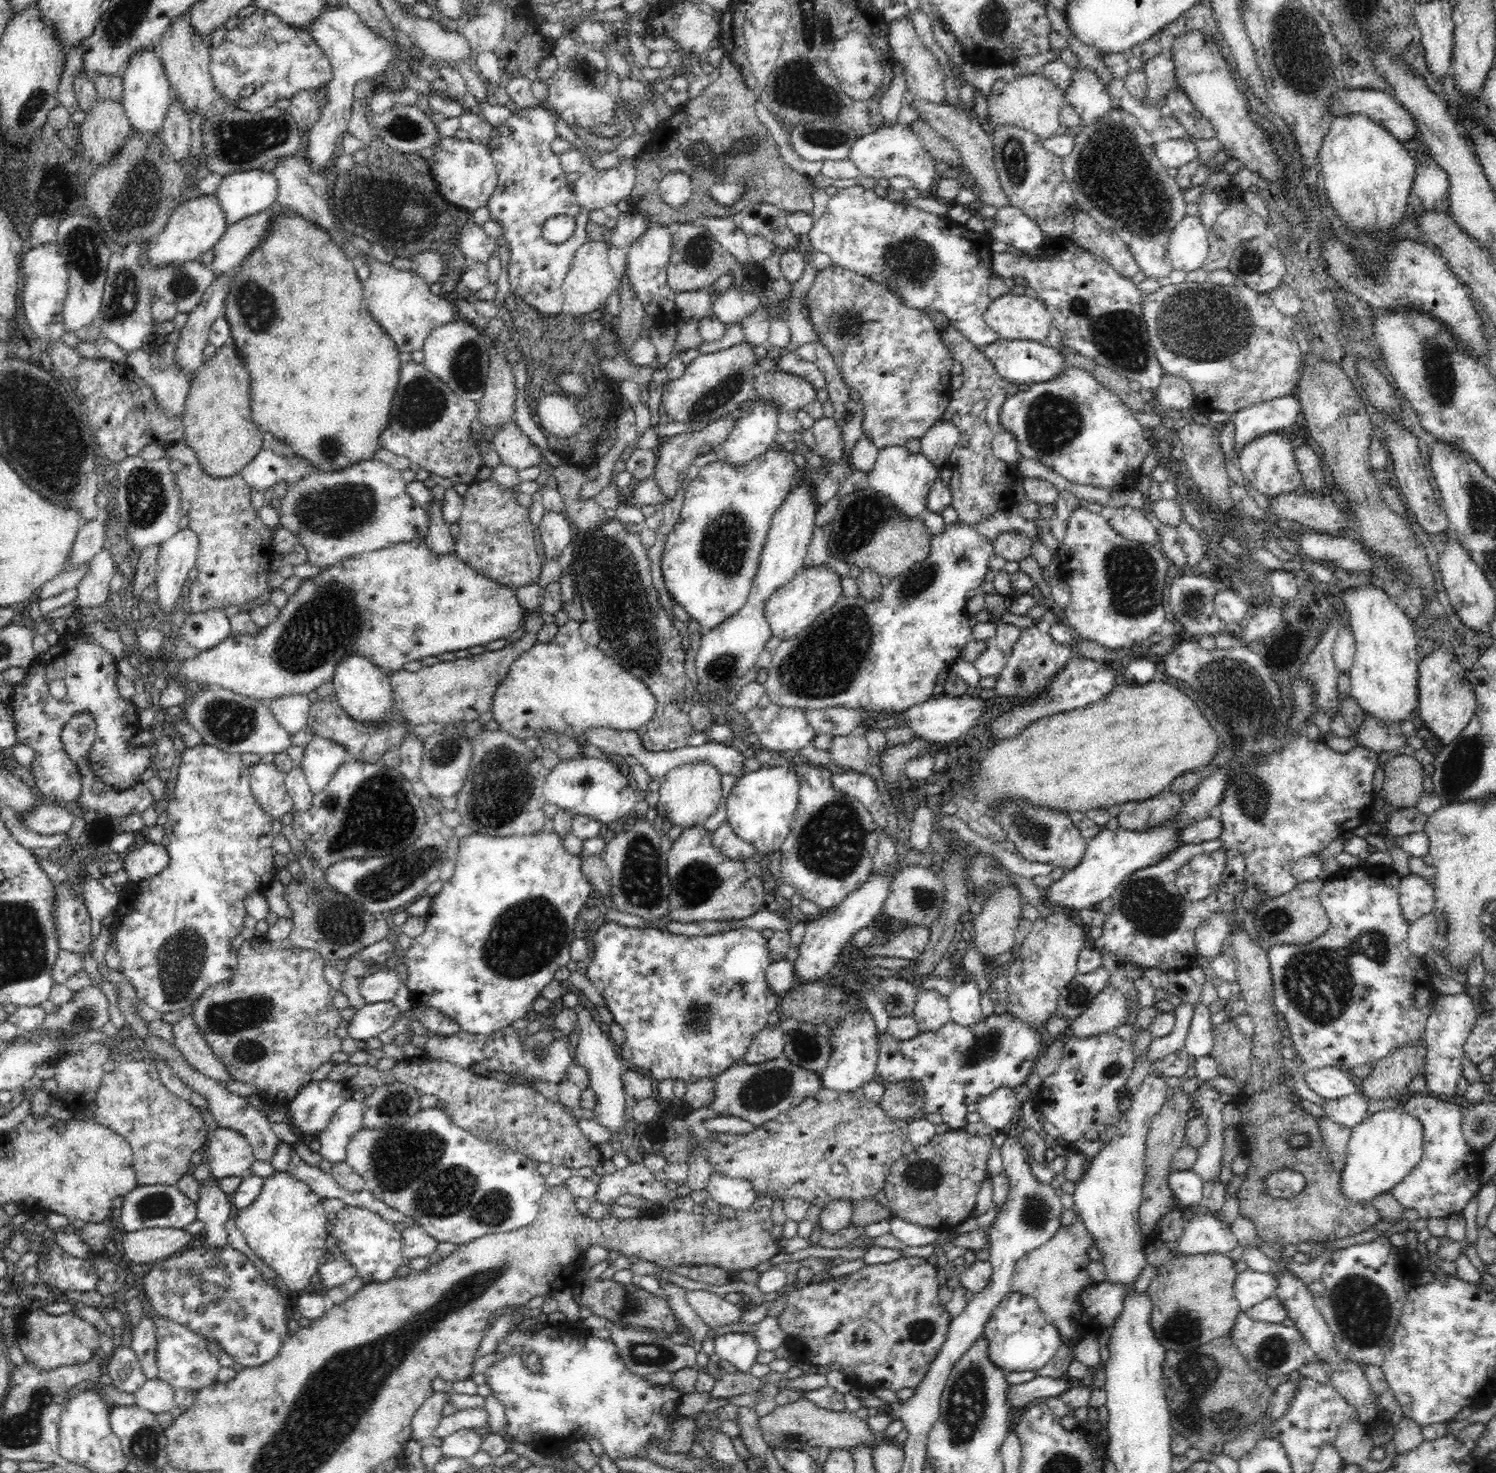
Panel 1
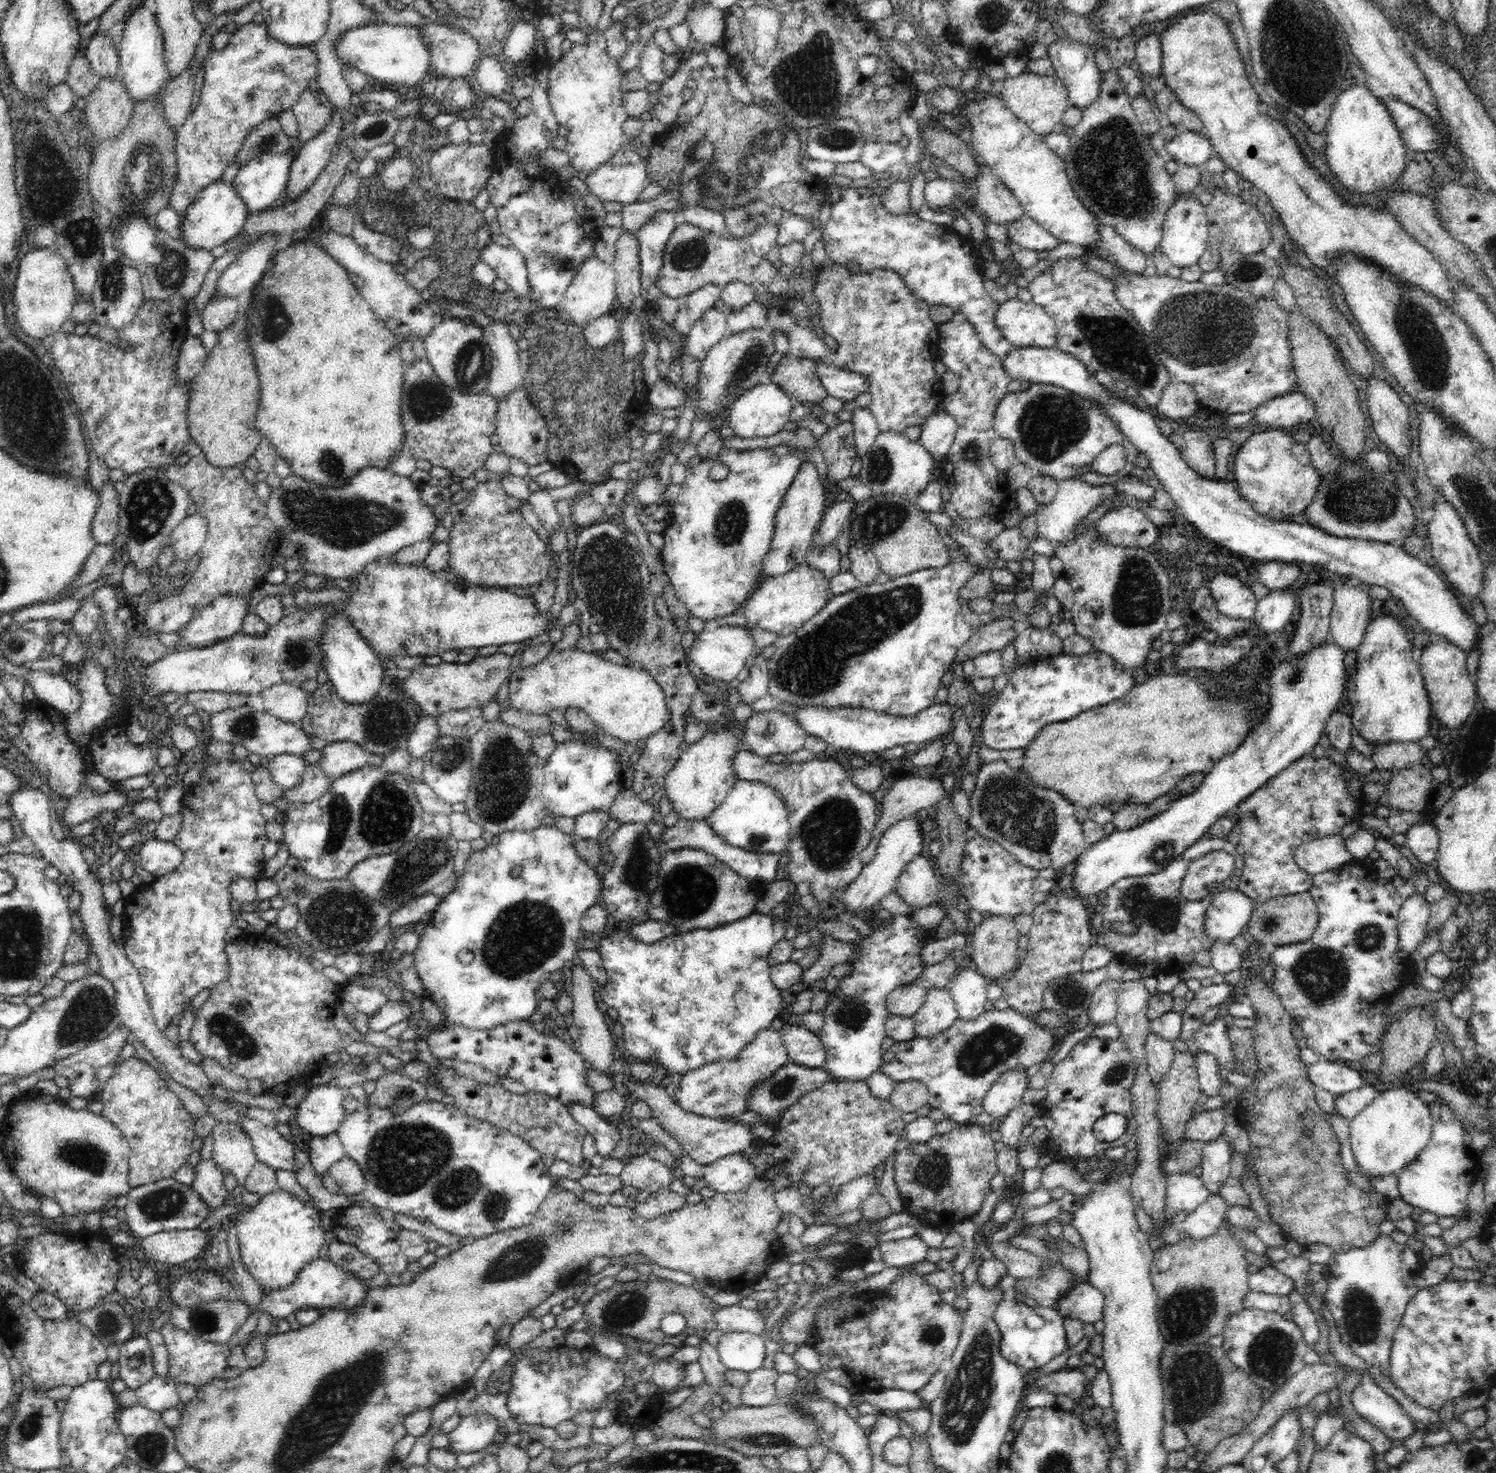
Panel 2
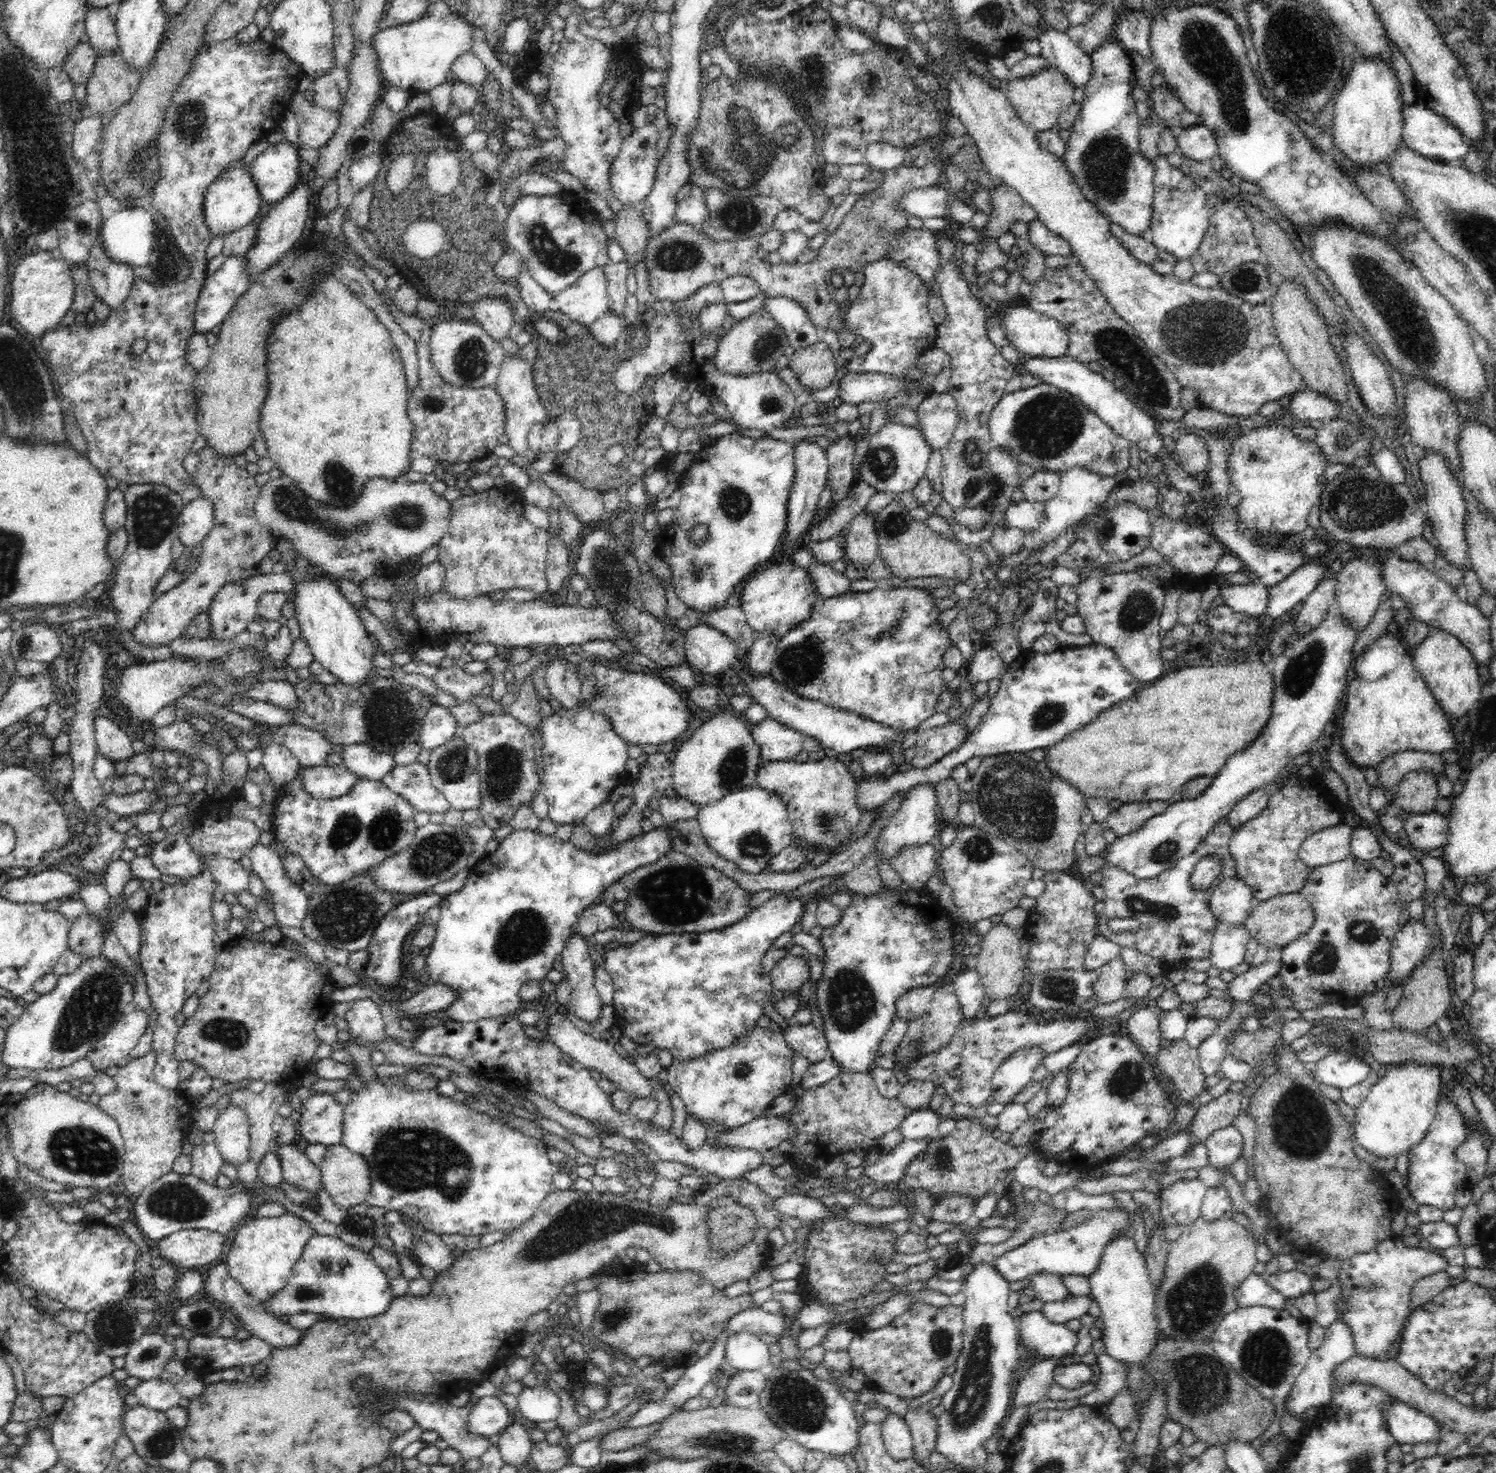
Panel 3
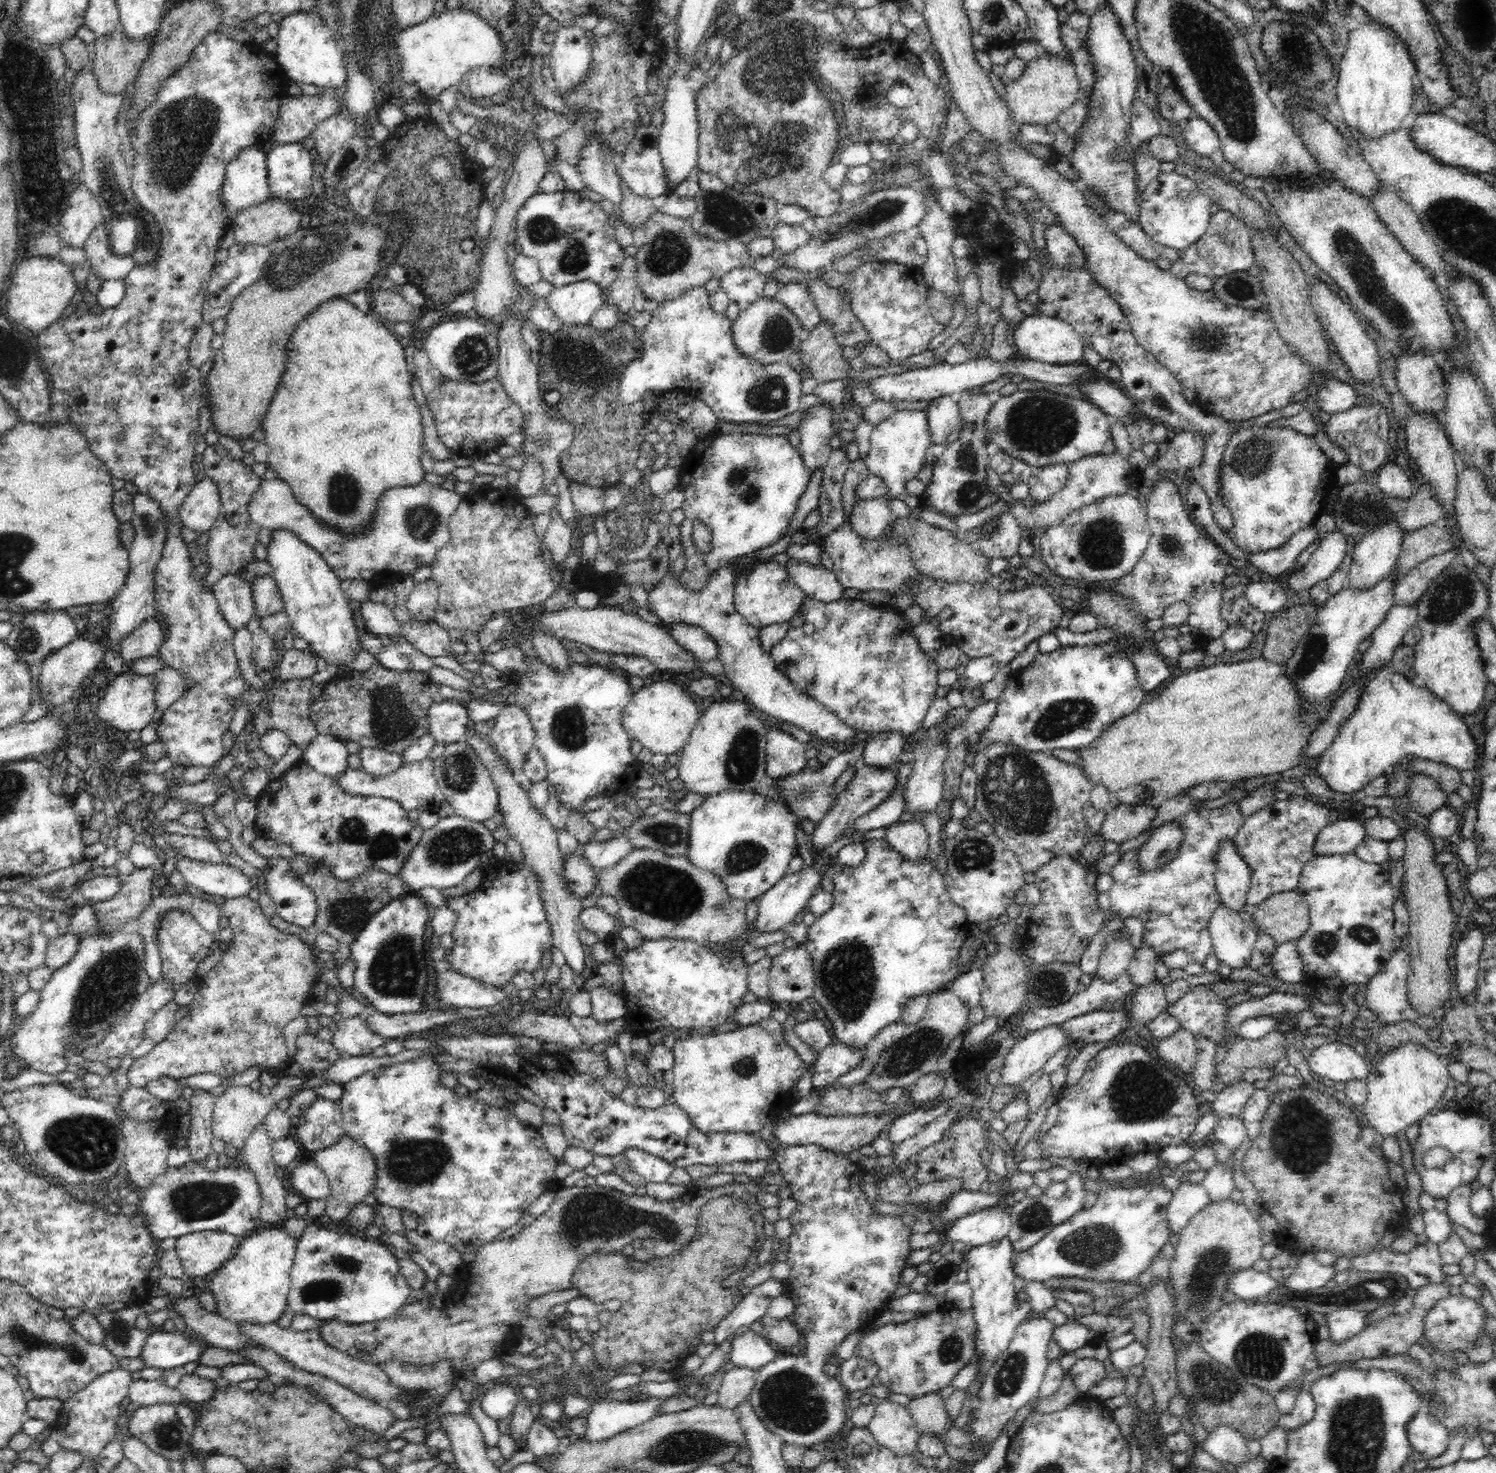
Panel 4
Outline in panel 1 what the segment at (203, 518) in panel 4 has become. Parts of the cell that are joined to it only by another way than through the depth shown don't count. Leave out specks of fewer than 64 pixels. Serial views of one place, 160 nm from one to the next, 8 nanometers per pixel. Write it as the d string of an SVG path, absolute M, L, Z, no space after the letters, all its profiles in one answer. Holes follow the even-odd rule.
M190 528L180 530L176 532L169 540L166 540L161 545L160 553L158 553L157 567L156 567L156 590L157 590L157 602L163 614L166 616L172 616L172 608L178 604L180 600L180 592L190 570L195 566L195 560L197 559L198 548L200 539L195 533L190 531Z

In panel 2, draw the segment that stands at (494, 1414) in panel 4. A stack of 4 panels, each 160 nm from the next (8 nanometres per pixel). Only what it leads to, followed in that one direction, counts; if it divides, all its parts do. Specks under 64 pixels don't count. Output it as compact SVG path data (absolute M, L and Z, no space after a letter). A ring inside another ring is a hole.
M487 1412L476 1413L460 1420L460 1424L448 1434L450 1443L447 1446L454 1453L478 1452L498 1439L498 1427L502 1423Z

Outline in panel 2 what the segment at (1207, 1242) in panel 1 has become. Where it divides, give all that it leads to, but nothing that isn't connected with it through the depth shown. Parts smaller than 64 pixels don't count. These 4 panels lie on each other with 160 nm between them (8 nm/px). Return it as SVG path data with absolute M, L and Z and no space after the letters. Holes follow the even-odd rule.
M1209 1194L1206 1202L1188 1214L1180 1226L1183 1227L1187 1236L1196 1240L1214 1236L1220 1228L1220 1224L1226 1221L1228 1207L1224 1198L1219 1194Z

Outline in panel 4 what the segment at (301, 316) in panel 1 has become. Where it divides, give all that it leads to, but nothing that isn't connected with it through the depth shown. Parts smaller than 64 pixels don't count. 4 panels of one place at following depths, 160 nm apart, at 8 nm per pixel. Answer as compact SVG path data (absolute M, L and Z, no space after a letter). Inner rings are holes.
M338 297L322 303L314 312L302 319L290 335L287 342L287 363L276 395L272 397L266 416L261 423L265 434L265 443L269 447L268 466L276 472L276 477L284 480L292 487L296 499L300 501L316 519L322 519L331 527L338 527L343 534L360 534L373 519L377 500L387 488L407 487L424 482L425 472L421 465L421 455L424 450L421 408L417 404L411 389L411 374L406 369L404 346L398 337L384 322L376 319L372 310L360 311L348 299Z

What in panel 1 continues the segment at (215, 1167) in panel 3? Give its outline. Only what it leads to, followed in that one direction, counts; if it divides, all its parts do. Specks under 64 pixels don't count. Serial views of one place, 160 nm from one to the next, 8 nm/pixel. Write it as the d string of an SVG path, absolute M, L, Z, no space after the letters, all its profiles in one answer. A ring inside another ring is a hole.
M210 1174L210 1180L200 1186L197 1204L197 1219L205 1224L203 1243L212 1248L223 1247L229 1243L225 1222L235 1211L230 1196L220 1190L218 1181L219 1179Z

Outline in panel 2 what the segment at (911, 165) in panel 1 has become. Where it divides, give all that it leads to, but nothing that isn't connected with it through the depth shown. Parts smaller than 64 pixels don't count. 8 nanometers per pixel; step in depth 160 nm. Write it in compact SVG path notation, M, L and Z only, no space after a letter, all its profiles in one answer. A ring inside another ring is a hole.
M866 141L859 161L869 168L870 173L889 172L892 179L906 180L908 175L913 174L913 171L906 163L904 152L905 149L898 143Z

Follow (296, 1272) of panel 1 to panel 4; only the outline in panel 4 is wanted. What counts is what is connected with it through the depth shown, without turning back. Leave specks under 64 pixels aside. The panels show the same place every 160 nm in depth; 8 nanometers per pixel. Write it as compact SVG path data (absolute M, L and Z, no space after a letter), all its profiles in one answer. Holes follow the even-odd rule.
M284 1226L259 1227L256 1232L240 1239L241 1243L229 1258L217 1271L211 1282L206 1286L213 1294L217 1302L215 1312L232 1323L248 1321L252 1324L268 1324L277 1322L287 1310L287 1296L291 1287L290 1272L296 1254L296 1239Z

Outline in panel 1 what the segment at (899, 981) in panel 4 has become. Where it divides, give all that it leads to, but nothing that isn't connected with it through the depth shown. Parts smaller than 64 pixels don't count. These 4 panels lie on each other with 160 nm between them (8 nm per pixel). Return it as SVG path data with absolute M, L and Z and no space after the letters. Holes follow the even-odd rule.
M867 1008L858 1013L847 1013L840 1025L832 1027L833 1035L828 1038L832 1052L826 1068L820 1070L820 1080L823 1088L834 1092L852 1092L863 1088L873 1080L878 1060L878 1039L876 1024Z

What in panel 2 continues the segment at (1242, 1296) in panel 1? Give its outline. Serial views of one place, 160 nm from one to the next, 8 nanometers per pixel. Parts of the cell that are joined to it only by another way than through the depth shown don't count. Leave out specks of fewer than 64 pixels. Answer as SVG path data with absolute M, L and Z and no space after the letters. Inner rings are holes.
M1274 1266L1264 1267L1248 1275L1250 1292L1262 1292L1276 1296L1286 1296L1294 1287L1291 1277L1284 1275Z

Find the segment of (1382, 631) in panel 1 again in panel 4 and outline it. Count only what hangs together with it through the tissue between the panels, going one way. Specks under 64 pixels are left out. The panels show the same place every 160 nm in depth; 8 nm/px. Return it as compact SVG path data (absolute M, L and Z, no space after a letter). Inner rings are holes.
M1390 663L1368 673L1364 683L1366 684L1352 716L1348 717L1348 721L1344 723L1331 746L1328 746L1316 760L1317 774L1327 782L1329 788L1346 794L1362 790L1375 778L1388 773L1404 756L1425 758L1452 766L1460 772L1478 767L1480 754L1476 750L1476 744L1464 723L1463 716L1453 711L1444 700L1434 696L1426 688L1414 686L1411 680L1405 678L1400 671L1396 671Z

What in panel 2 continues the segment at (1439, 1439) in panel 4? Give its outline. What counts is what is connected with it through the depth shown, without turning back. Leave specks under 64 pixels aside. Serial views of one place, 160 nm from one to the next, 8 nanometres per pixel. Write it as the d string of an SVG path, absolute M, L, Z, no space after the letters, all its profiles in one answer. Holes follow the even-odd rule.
M1366 1379L1353 1391L1354 1410L1362 1419L1379 1428L1392 1441L1404 1441L1415 1432L1416 1422L1404 1413L1400 1404L1392 1396L1388 1396L1373 1381Z

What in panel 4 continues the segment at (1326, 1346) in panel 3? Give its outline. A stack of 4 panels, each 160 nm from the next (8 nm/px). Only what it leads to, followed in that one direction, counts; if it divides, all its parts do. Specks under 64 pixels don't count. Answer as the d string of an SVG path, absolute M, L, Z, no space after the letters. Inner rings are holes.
M1342 1308L1342 1310L1334 1310L1334 1312L1328 1314L1329 1340L1338 1344L1338 1342L1350 1340L1352 1336L1356 1336L1356 1334L1362 1332L1366 1328L1368 1313L1368 1310Z

